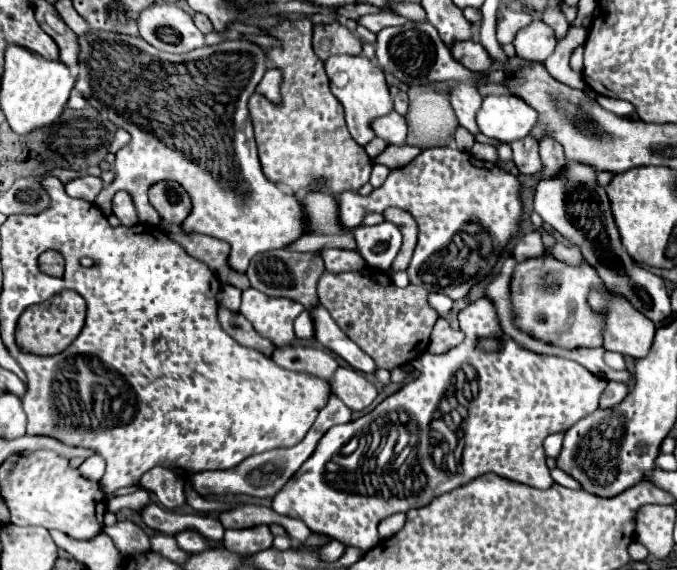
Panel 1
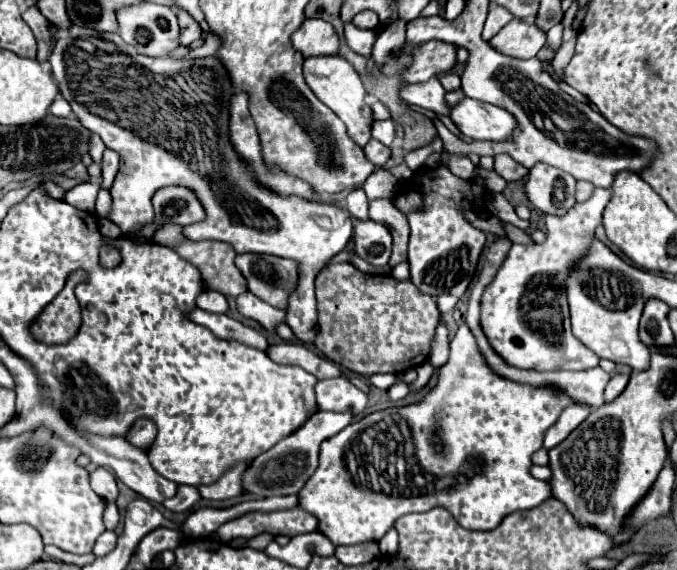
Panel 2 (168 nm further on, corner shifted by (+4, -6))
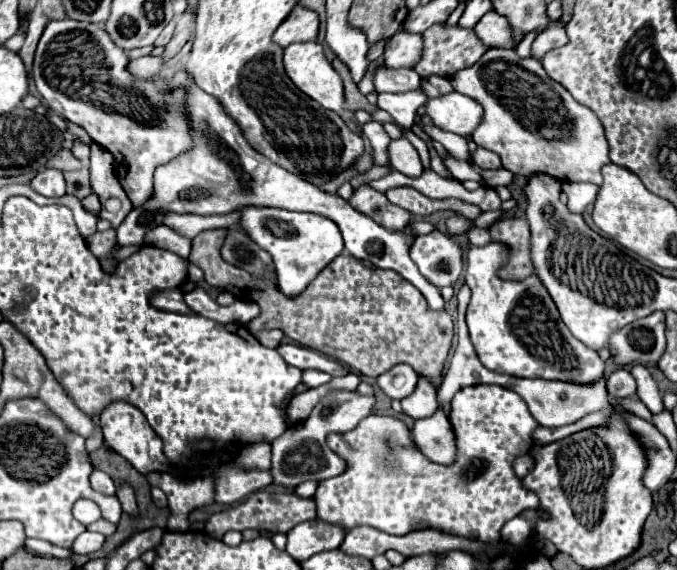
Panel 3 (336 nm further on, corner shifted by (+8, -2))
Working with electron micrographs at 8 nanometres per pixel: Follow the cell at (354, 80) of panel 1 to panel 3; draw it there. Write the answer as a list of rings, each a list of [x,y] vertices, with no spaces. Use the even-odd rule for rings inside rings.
[[[308,42],[308,44],[292,44],[284,48],[284,66],[286,66],[286,74],[292,78],[292,82],[310,98],[314,98],[318,104],[322,104],[328,110],[334,110],[336,114],[340,114],[344,118],[344,122],[348,124],[350,130],[358,132],[358,124],[350,118],[350,114],[346,112],[346,98],[344,98],[344,84],[340,74],[334,70],[334,66],[328,62],[328,58],[322,52],[322,44],[318,42]]]

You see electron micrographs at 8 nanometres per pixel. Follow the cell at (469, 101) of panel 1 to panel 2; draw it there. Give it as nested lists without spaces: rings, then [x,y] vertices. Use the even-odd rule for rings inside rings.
[[[430,78],[428,82],[420,82],[420,84],[408,84],[406,88],[402,88],[400,98],[410,104],[410,106],[418,106],[430,112],[438,112],[448,116],[450,114],[450,106],[444,104],[444,88],[438,82],[438,78]]]

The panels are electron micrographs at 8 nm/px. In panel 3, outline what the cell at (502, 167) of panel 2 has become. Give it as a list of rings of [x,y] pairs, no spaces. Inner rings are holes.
[[[478,148],[478,150],[472,154],[472,162],[478,164],[480,168],[484,168],[484,170],[498,170],[498,168],[502,168],[500,156],[498,156],[496,152],[488,152],[488,150],[484,150],[484,148]]]

